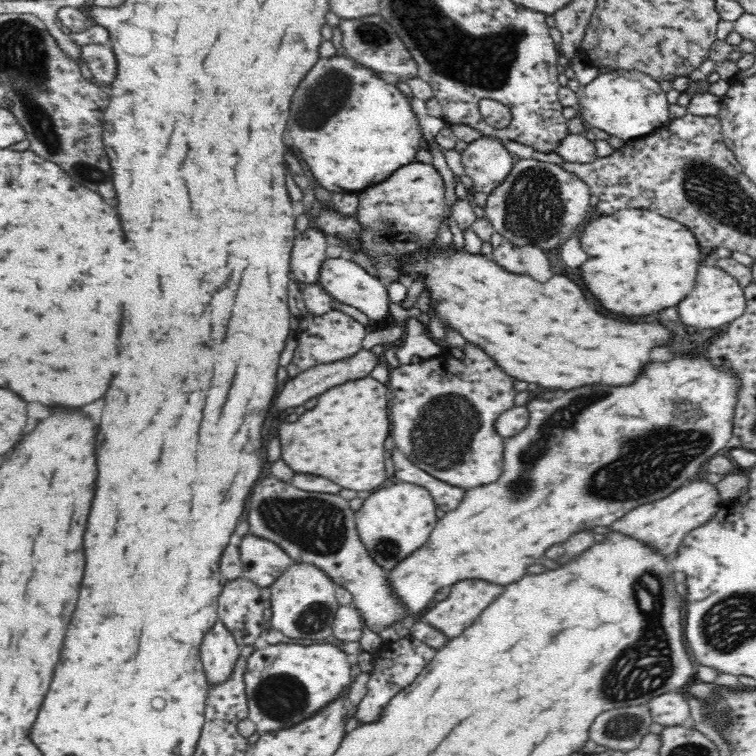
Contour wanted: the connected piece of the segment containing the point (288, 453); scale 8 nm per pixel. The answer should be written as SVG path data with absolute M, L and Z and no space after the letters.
M372 375L330 388L320 396L320 402L296 422L282 422L278 426L282 460L298 474L324 476L340 484L342 489L362 492L378 488L386 480L384 442L390 434L386 394L388 388Z

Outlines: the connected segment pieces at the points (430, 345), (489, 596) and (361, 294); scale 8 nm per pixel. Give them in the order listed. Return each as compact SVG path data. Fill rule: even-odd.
M415 317L407 318L402 324L405 327L405 342L404 346L396 352L401 364L411 364L412 356L428 359L445 352L441 348L441 343L429 337L428 327L422 325Z
M462 580L451 586L446 599L437 601L423 614L422 622L444 633L449 639L457 637L474 624L480 612L502 596L504 586L484 580Z
M347 255L342 258L330 258L322 263L319 274L320 287L322 287L330 296L333 296L338 302L357 308L366 314L373 324L384 322L389 310L388 292L382 286L380 280L370 275L364 268L354 263Z

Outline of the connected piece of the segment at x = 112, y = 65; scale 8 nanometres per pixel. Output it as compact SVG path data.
M88 44L81 49L82 63L92 71L94 79L111 85L117 74L117 60L109 44Z

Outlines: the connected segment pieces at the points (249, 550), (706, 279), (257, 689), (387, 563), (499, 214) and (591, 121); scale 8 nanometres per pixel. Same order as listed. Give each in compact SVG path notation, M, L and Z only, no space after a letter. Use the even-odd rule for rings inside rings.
M252 534L242 539L239 554L243 564L243 577L259 587L269 587L294 563L274 541Z
M700 266L698 280L690 296L678 304L678 314L684 324L698 328L718 328L722 324L730 324L732 320L742 316L746 310L746 297L740 283L730 273L714 266Z
M331 643L310 644L269 644L254 649L247 658L243 676L248 697L248 718L260 732L272 732L290 728L329 702L337 699L353 681L352 666L340 646Z
M400 482L390 488L374 490L374 494L364 500L362 508L355 512L357 533L374 562L385 571L392 570L426 544L439 520L436 510L434 499L426 488Z
M520 159L506 180L488 195L484 214L503 240L518 246L554 248L564 244L586 220L590 196L590 187L564 167L536 159Z
M619 69L600 73L596 80L582 86L578 99L577 112L587 127L599 128L625 141L646 137L670 120L666 92L657 80L639 71Z

